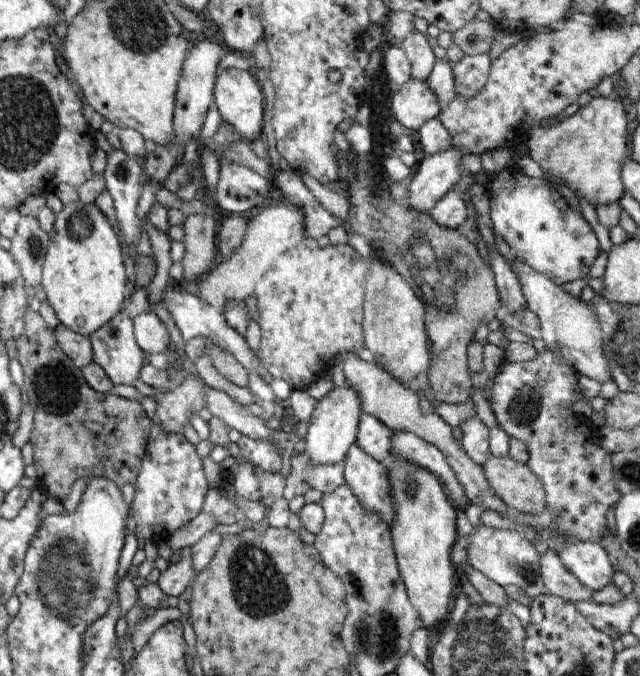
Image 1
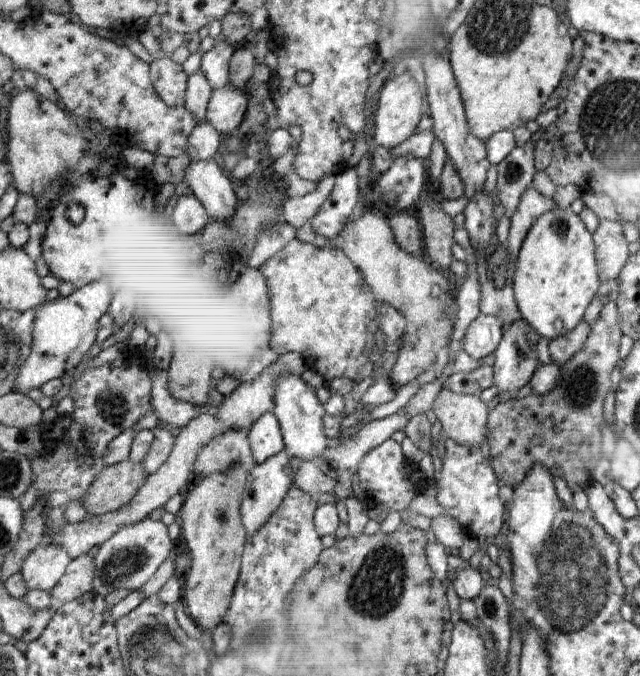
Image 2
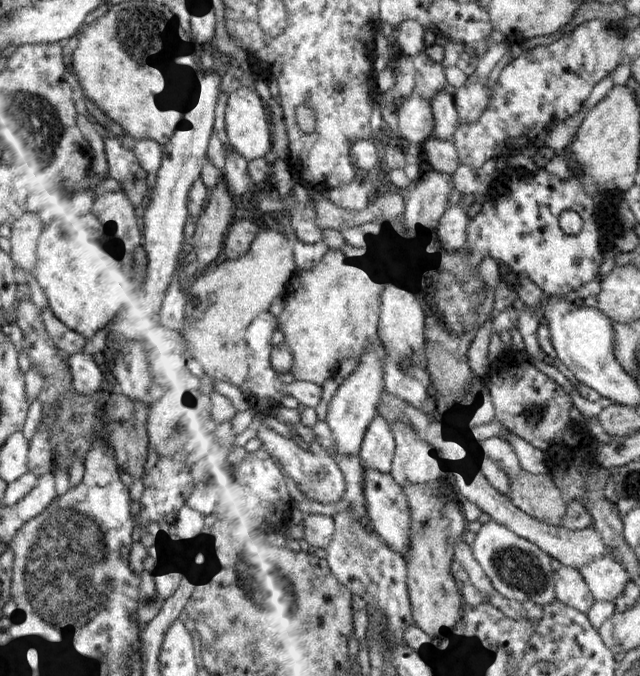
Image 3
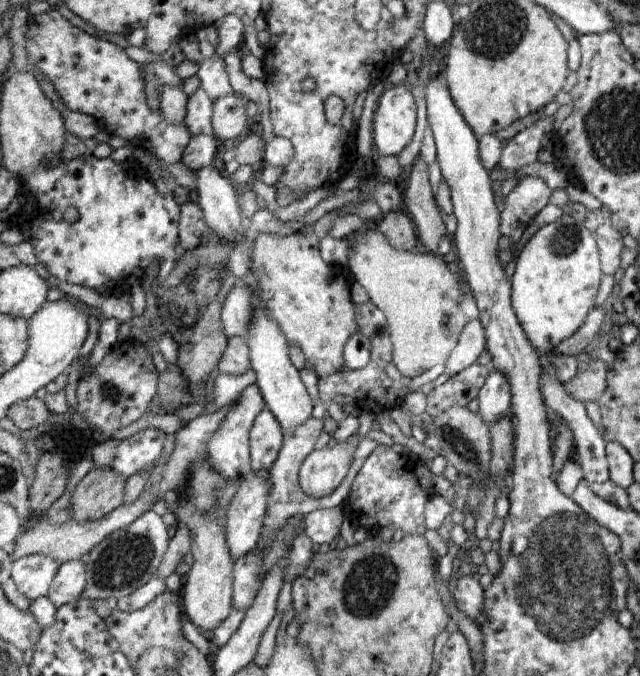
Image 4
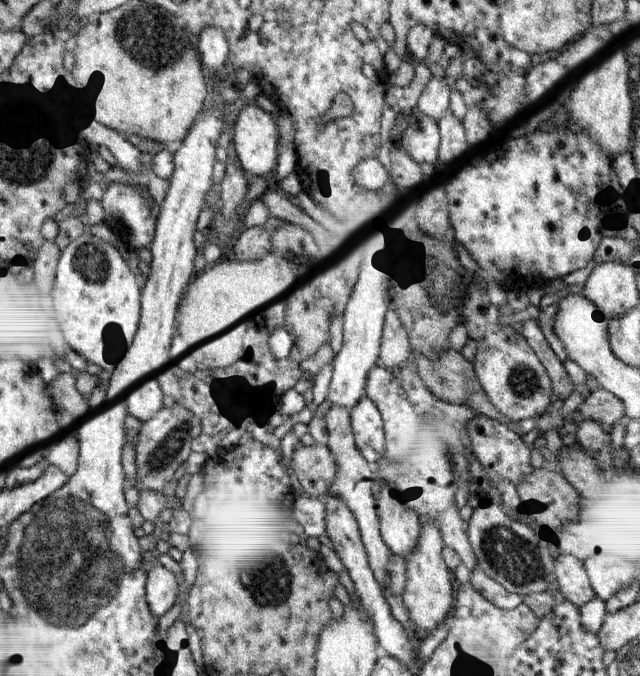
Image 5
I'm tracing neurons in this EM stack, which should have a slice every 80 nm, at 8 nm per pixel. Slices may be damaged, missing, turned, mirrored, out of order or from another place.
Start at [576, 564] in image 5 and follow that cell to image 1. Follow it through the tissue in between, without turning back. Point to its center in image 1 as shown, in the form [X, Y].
[556, 581]

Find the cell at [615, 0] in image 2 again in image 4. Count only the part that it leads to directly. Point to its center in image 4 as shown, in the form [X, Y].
[585, 16]

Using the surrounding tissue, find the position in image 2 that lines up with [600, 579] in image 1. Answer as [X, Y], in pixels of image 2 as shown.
[39, 579]

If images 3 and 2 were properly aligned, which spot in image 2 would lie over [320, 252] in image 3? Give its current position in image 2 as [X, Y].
[323, 245]

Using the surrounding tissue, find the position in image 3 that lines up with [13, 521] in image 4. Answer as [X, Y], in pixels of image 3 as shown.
[630, 528]

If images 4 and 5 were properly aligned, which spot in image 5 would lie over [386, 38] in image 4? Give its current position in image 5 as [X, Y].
[263, 53]

